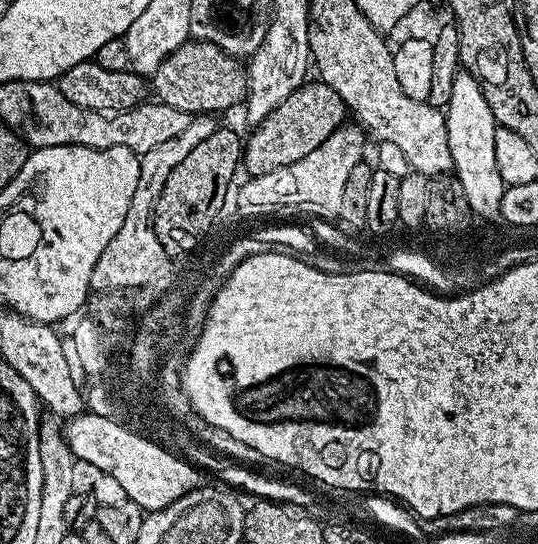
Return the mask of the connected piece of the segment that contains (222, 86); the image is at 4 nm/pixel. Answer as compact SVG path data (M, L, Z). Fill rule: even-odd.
M188 41L181 44L150 76L149 83L153 88L153 95L158 102L165 105L173 105L173 109L181 109L193 117L202 116L204 113L215 113L211 111L227 111L230 107L235 107L244 102L249 90L246 66L239 63L240 60L234 55L226 55L217 45L213 43L204 43L202 41Z

